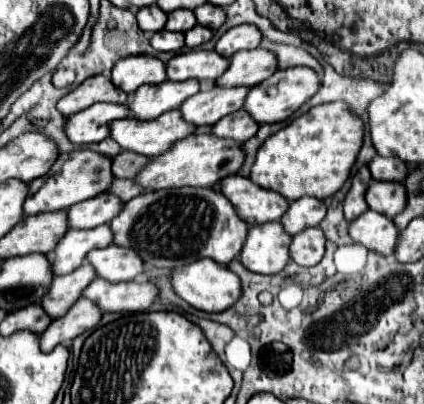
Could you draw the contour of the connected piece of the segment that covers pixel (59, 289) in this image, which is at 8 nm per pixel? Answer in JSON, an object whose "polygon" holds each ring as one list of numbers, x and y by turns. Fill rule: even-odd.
{"polygon":[[82,264,70,274,54,276,48,292,42,296,42,308,44,312,56,320,68,312,68,308,80,298,82,290,96,278,96,272,92,272,90,264]]}

